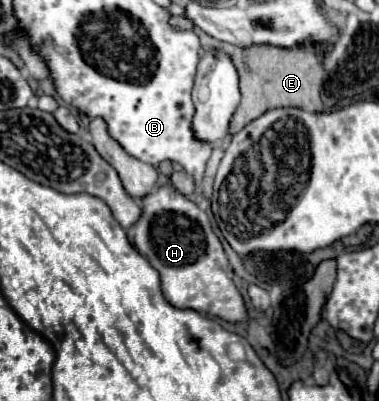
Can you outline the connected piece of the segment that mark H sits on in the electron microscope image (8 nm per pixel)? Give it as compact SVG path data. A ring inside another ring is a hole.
M164 184L142 198L142 216L126 232L130 244L158 270L162 294L174 308L192 308L228 322L246 320L244 300L230 278L226 252L212 232L208 216L172 184Z

